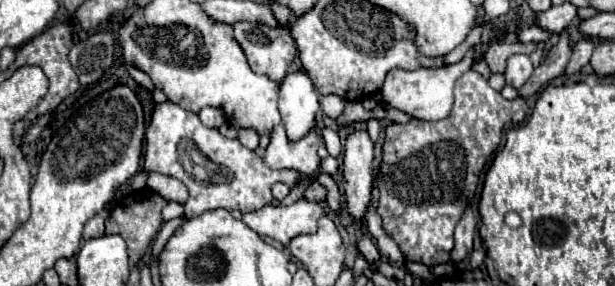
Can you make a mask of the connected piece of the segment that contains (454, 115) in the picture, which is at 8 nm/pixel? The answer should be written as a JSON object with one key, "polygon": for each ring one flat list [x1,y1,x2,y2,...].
{"polygon":[[468,70,464,76,456,80,454,88,454,106,448,118,438,122,422,122,412,118,408,124,390,124,386,128,384,152,380,164,380,206,378,214,382,216,382,226,388,236,398,244,406,260,422,262,428,268,436,264,444,264,450,260,450,252,454,248,454,228,464,216,468,208,466,190,476,190,480,172,484,164,490,160,492,152,496,152,504,128,512,124,520,124,526,116,528,104,522,98,506,100,500,92,488,86,488,80,476,70]]}

